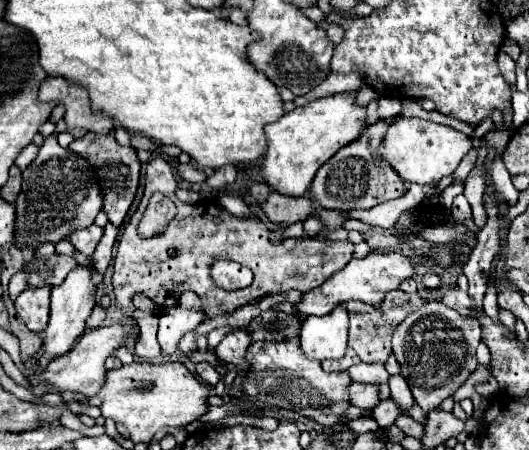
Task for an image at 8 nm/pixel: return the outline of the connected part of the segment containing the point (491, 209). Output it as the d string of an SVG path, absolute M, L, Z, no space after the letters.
M484 194L482 198L488 222L478 234L478 244L472 250L466 266L466 276L470 280L470 296L476 300L476 306L482 306L482 298L486 292L486 274L490 274L492 260L500 250L500 210L498 210L498 198L494 194Z

